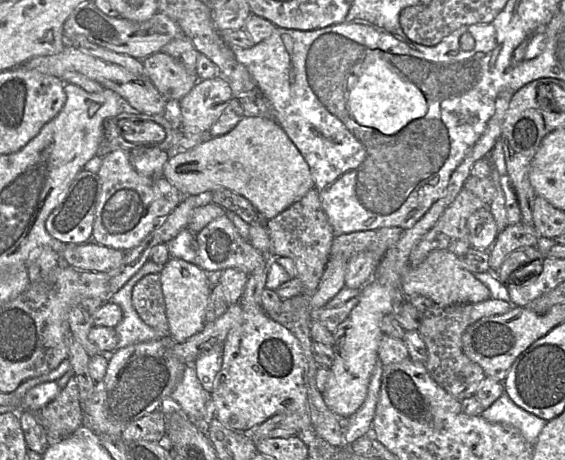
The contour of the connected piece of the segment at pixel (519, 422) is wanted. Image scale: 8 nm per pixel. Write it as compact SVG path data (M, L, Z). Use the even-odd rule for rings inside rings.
M505 393L483 410L481 416L489 422L517 429L530 444L535 443L547 423L544 419L517 406Z

